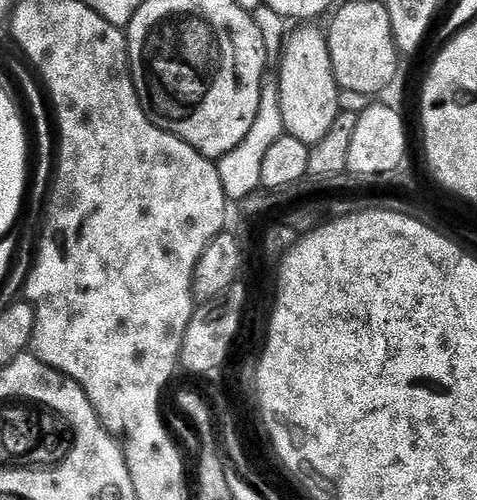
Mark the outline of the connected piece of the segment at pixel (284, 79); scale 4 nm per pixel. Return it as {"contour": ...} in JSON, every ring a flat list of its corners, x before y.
{"contour":[[314,27,295,28,298,30,287,39,286,58,283,59,276,78,286,133,308,146,320,143,320,139,328,135,328,127,332,127,340,112,340,90,338,81,334,78,326,33,310,28]]}

